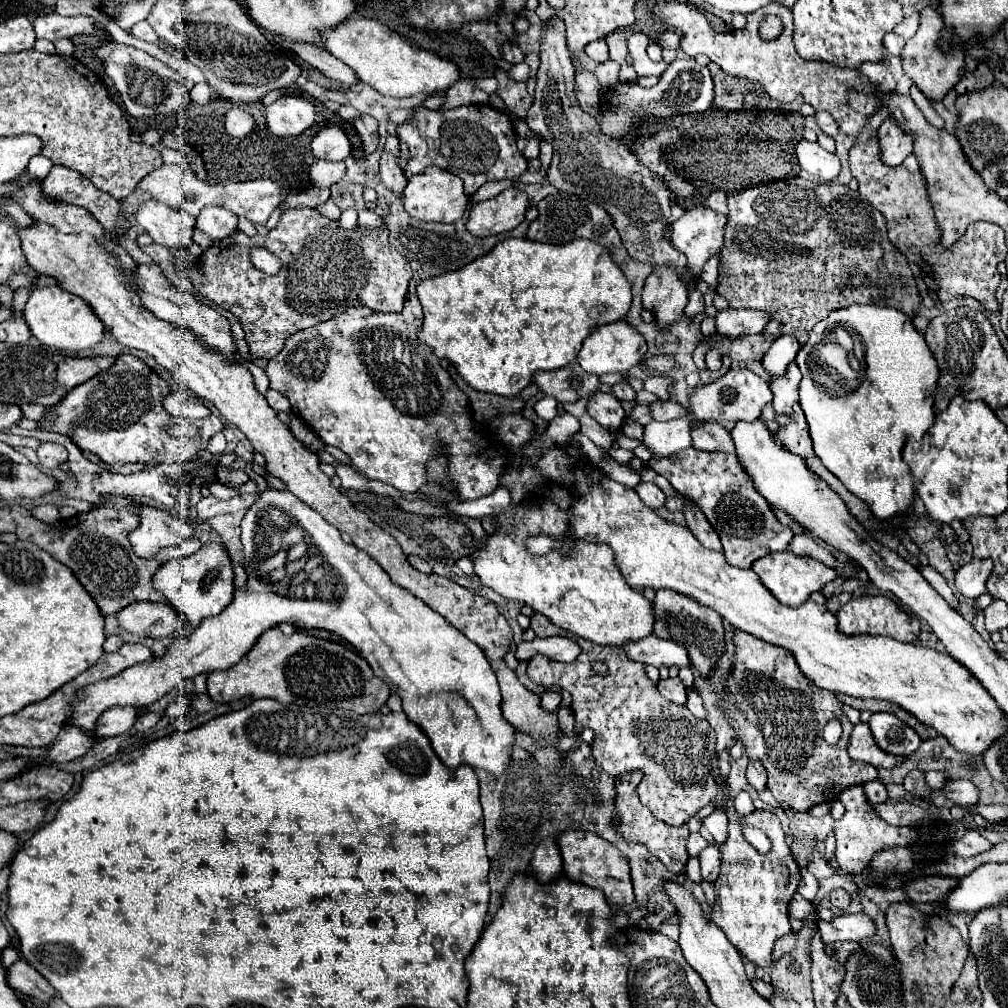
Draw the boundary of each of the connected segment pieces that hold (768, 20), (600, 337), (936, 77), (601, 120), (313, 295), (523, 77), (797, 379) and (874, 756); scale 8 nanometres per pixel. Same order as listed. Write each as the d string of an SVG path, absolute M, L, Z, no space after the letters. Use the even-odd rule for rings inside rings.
M769 15L769 17L765 17L763 19L763 23L761 23L761 37L763 39L775 39L779 33L781 33L781 21L777 19L777 17L773 17L773 15Z
M615 321L609 325L599 325L583 343L583 349L577 355L579 365L587 373L603 375L603 373L629 373L631 367L639 365L647 353L647 343L641 337L635 327L631 327L627 321Z
M925 7L919 11L919 15L921 15L919 31L915 33L913 39L909 39L905 43L903 53L901 53L903 55L903 69L911 77L911 81L921 89L923 95L927 95L929 99L943 99L947 95L947 91L953 89L955 83L959 81L959 69L965 65L965 53L963 53L961 45L951 47L949 51L943 51L939 47L941 31L943 31L945 23L943 23L943 17L937 9Z
M677 59L665 69L659 83L649 89L639 85L623 85L623 83L605 89L603 99L599 101L597 107L599 111L597 125L603 135L611 139L623 139L633 131L637 131L647 121L669 119L671 115L681 115L681 113L707 111L711 103L713 103L713 81L709 69L699 65L695 59Z
M301 207L295 211L287 211L281 215L281 221L273 231L267 235L247 237L245 233L237 231L227 239L215 241L211 249L207 249L201 257L201 265L187 267L187 277L193 281L195 291L215 303L217 307L223 307L239 317L251 355L271 359L275 357L285 341L307 327L313 327L315 323L323 323L327 319L337 317L345 311L345 305L365 305L373 311L385 311L385 313L399 313L405 305L407 287L411 281L411 267L395 247L387 241L387 229L371 231L363 229L363 233L345 231L339 227L337 221L329 221L321 217L315 209ZM253 247L265 247L273 255L281 259L281 271L277 275L265 275L251 263L251 249Z
M517 63L517 65L513 65L513 69L509 71L509 77L517 79L517 81L527 81L527 79L529 79L529 73L531 73L531 69L529 69L527 63Z
M791 363L787 369L787 375L783 379L771 381L771 391L775 395L773 409L779 415L791 415L793 405L799 401L799 383L801 383L801 371L797 363Z
M867 723L855 725L849 737L849 755L855 761L865 761L871 763L873 767L883 767L883 769L893 769L905 761L905 757L889 755L887 751L879 749L875 739L871 737L871 729Z

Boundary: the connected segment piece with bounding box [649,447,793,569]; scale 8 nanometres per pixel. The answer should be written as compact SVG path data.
M689 447L675 459L655 459L653 455L649 459L649 467L669 479L673 489L685 499L695 501L703 509L707 521L721 537L727 563L739 569L749 569L759 557L789 547L793 531L777 521L769 503L751 487L751 479L747 479L743 467L739 467L739 459L733 453L707 453Z

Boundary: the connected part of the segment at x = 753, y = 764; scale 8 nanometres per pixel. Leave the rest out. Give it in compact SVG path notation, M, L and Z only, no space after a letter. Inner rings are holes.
M749 761L749 765L747 765L747 781L759 793L767 789L767 771L765 771L761 761Z

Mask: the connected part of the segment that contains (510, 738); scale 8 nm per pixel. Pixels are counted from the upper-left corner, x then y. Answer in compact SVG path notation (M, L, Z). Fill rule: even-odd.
M267 487L257 495L241 521L241 541L245 549L247 587L235 591L231 607L227 607L219 617L203 619L203 623L189 637L177 639L163 657L153 657L149 663L139 663L111 679L85 687L75 703L71 723L93 733L97 717L105 709L115 705L149 707L187 677L233 667L249 653L263 631L275 627L277 623L291 623L299 629L327 629L349 641L371 665L373 673L403 699L403 711L425 731L445 767L457 769L461 765L469 765L473 769L485 769L497 777L505 773L511 763L515 729L501 715L499 685L483 655L483 649L469 641L427 603L411 595L407 589L391 583L389 575L375 559L357 549L353 543L345 543L339 529L335 529L321 513L311 509L287 489L279 491ZM327 577L333 577L335 581L329 583Z

